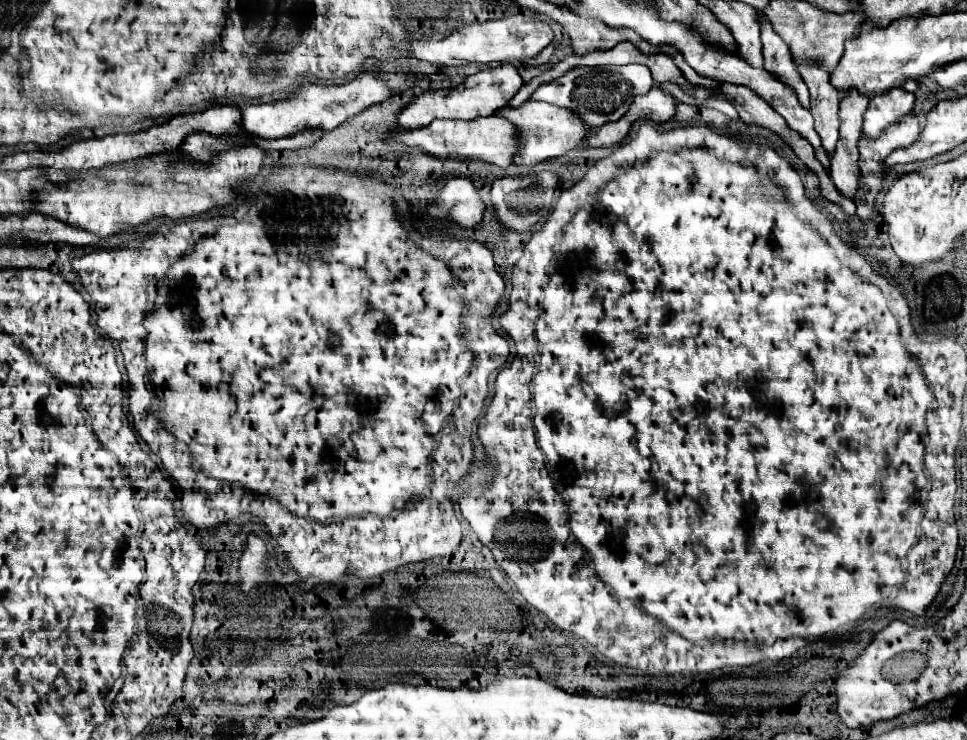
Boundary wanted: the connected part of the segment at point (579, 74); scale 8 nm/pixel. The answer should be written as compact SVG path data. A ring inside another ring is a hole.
M622 65L622 67L576 67L562 75L560 79L540 87L532 101L548 101L558 107L572 107L580 113L584 123L588 123L592 129L618 121L626 111L630 109L634 97L644 95L654 85L652 73L646 65Z

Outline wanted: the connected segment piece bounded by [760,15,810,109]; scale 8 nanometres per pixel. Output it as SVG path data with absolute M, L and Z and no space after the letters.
M760 15L760 31L762 31L762 53L764 53L764 67L768 71L772 71L774 75L780 75L780 79L784 79L784 83L788 83L802 107L808 109L810 105L810 93L806 83L802 81L796 63L792 63L792 53L788 51L788 45L772 31L770 23L764 19L764 15Z

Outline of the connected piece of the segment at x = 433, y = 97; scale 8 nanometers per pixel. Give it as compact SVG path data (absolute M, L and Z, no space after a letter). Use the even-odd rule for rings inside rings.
M502 65L496 69L478 71L476 75L470 75L462 85L458 85L454 89L426 91L422 95L414 97L414 101L396 115L396 123L398 123L398 127L404 127L404 129L420 129L420 127L426 127L428 123L432 123L434 119L470 121L470 119L476 119L482 115L494 115L498 109L508 107L510 99L518 93L522 83L524 81L514 65Z

